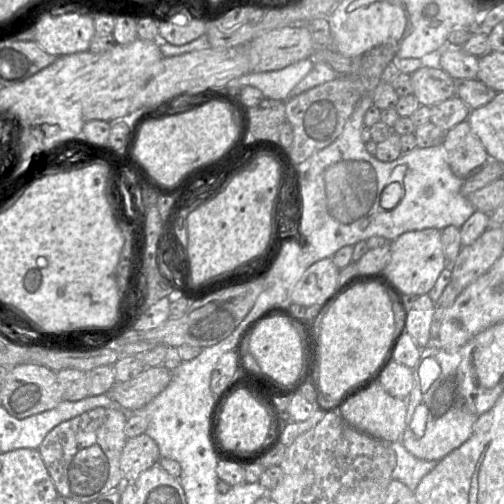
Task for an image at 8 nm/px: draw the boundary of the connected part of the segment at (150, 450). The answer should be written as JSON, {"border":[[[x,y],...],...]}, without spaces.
{"border":[[[147,434],[127,438],[120,457],[123,483],[134,481],[142,472],[157,465],[161,458],[157,443]]]}

